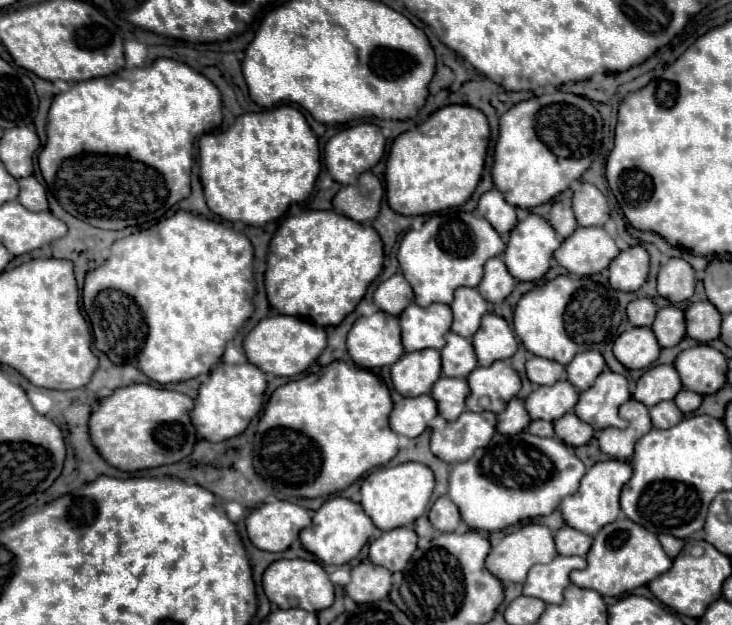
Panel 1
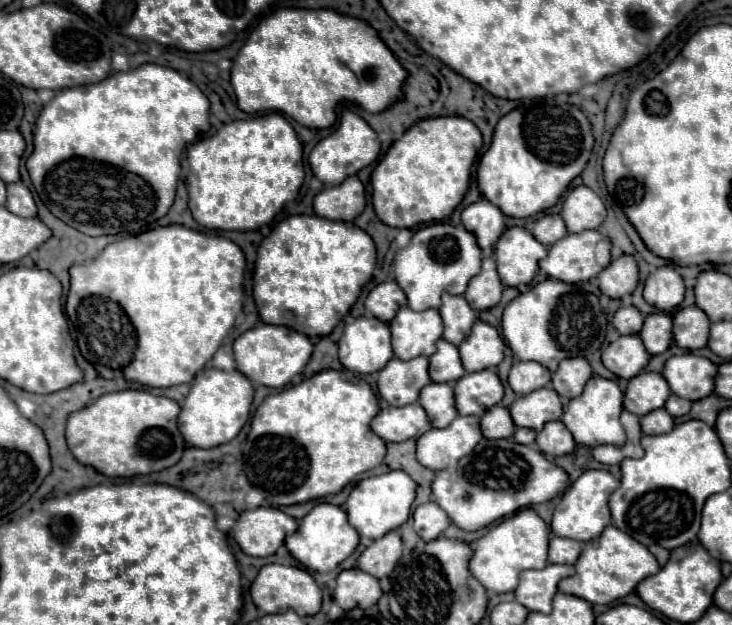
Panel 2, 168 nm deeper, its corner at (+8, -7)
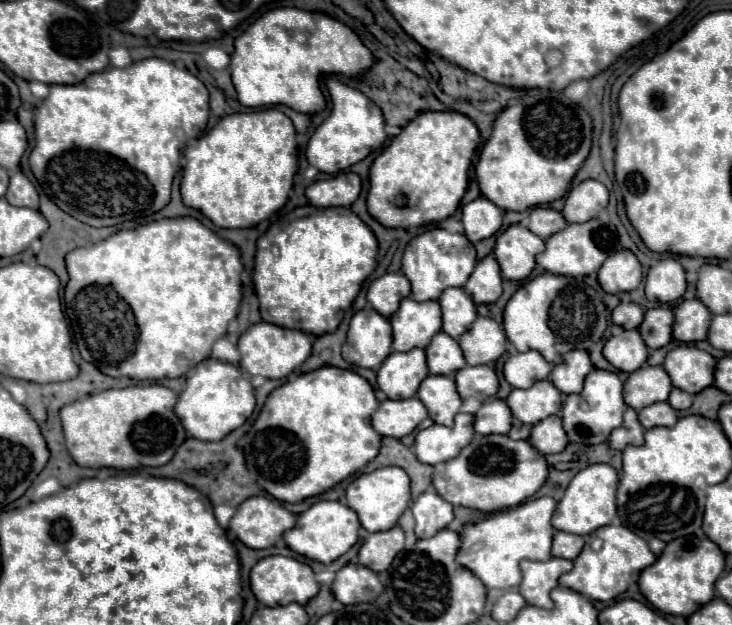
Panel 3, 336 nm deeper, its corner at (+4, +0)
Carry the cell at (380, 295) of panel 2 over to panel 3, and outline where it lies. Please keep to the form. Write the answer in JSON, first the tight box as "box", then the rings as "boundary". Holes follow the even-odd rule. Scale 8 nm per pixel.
{"box":[368,272,410,318],"boundary":[[[388,272],[374,280],[368,288],[368,302],[376,312],[390,318],[392,312],[400,306],[400,300],[410,296],[408,278],[400,272]]]}

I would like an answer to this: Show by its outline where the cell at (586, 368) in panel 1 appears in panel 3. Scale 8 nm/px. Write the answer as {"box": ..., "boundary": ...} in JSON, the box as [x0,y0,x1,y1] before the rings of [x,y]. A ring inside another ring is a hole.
{"box":[550,350,594,394],"boundary":[[[572,350],[568,356],[564,356],[564,362],[554,366],[550,378],[564,394],[576,394],[582,392],[582,382],[588,376],[588,372],[594,368],[590,356],[586,350]]]}

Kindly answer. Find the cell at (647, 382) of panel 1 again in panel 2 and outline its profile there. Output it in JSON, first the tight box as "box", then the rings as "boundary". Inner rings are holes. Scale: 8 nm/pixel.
{"box":[624,373,670,417],"boundary":[[[640,373],[630,379],[628,389],[624,393],[624,409],[642,417],[648,411],[664,407],[670,397],[670,387],[660,373]]]}

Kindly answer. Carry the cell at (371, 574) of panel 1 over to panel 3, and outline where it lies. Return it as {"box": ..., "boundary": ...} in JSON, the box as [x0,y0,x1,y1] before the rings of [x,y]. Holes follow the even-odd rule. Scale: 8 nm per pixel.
{"box":[332,564,384,604],"boundary":[[[346,564],[336,572],[332,592],[342,604],[360,604],[372,602],[382,594],[384,586],[378,580],[378,574],[360,564]]]}

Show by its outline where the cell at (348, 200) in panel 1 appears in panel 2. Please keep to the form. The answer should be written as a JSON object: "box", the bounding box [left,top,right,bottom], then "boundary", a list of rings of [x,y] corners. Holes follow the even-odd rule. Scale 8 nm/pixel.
{"box":[314,177,366,223],"boundary":[[[348,177],[340,187],[328,187],[314,197],[314,211],[320,217],[352,223],[364,211],[366,195],[358,177]]]}

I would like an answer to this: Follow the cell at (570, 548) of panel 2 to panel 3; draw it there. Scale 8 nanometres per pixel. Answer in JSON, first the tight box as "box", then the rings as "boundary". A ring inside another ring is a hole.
{"box":[552,532,584,560],"boundary":[[[556,532],[554,534],[554,542],[552,542],[552,556],[560,556],[560,558],[568,558],[574,560],[580,550],[584,548],[584,538],[578,534],[570,534],[570,532]]]}

